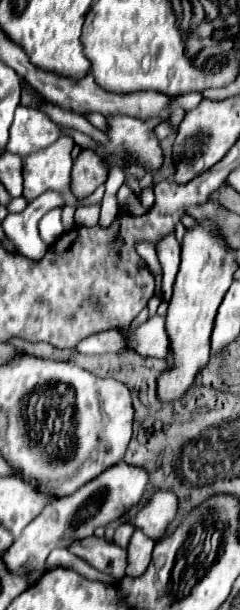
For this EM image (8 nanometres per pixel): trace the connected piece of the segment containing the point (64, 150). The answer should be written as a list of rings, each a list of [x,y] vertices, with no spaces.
[[[61,136],[57,142],[53,142],[53,146],[47,146],[45,150],[37,150],[23,158],[23,196],[27,200],[37,198],[45,190],[57,190],[63,194],[65,206],[75,208],[77,198],[69,190],[71,150],[73,140]]]

